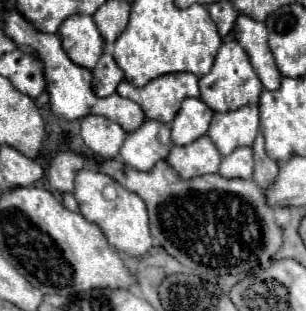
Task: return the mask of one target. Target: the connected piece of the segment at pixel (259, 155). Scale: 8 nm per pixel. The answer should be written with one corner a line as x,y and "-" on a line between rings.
258,132
254,144
254,180
260,188
268,188
268,184
278,176
278,162
272,160
264,150
264,136

